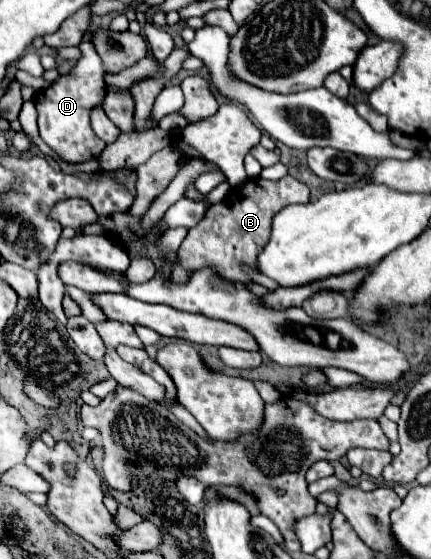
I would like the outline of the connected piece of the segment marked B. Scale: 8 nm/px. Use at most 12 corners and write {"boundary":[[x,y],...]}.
{"boundary":[[291,176],[251,178],[189,230],[173,278],[203,266],[251,282],[243,266],[271,236],[271,214],[309,202]]}

